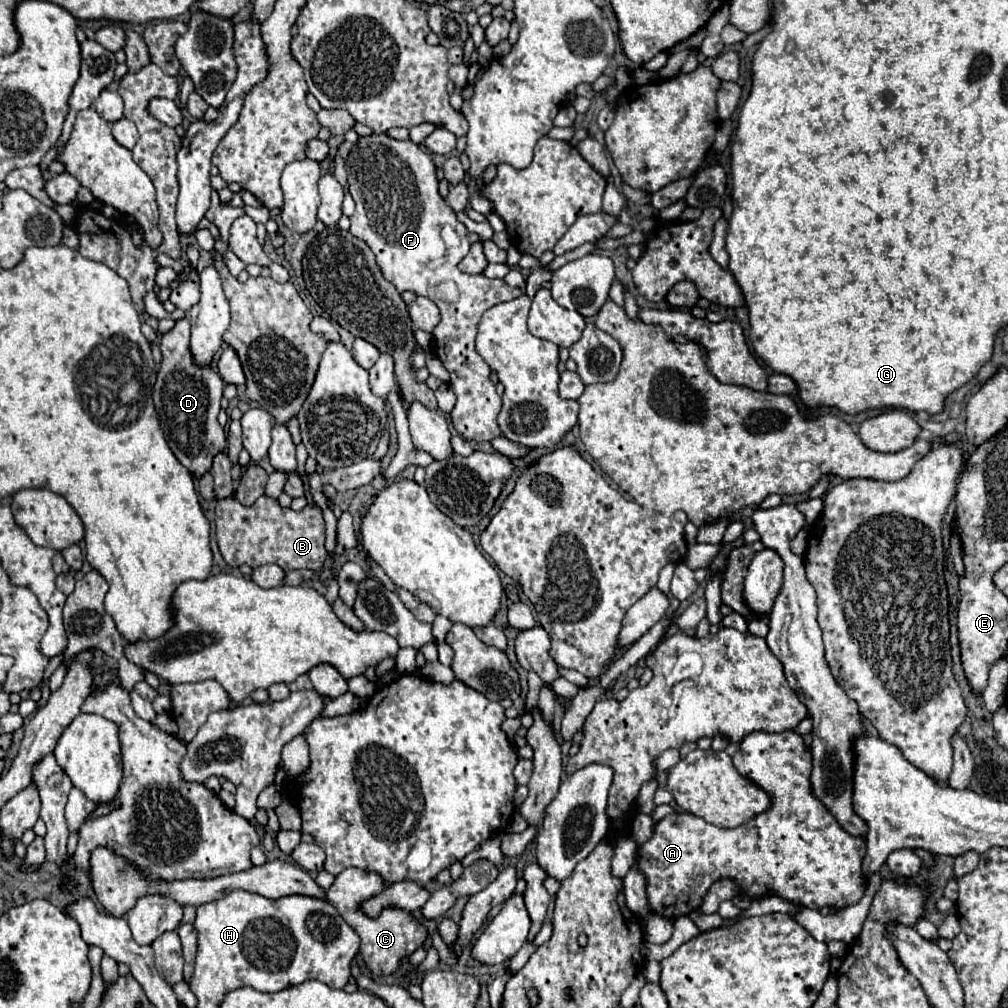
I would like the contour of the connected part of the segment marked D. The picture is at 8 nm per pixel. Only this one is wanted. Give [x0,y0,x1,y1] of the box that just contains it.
[154,318,226,478]

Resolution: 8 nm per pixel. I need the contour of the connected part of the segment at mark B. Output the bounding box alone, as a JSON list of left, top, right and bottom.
[216,496,326,572]

